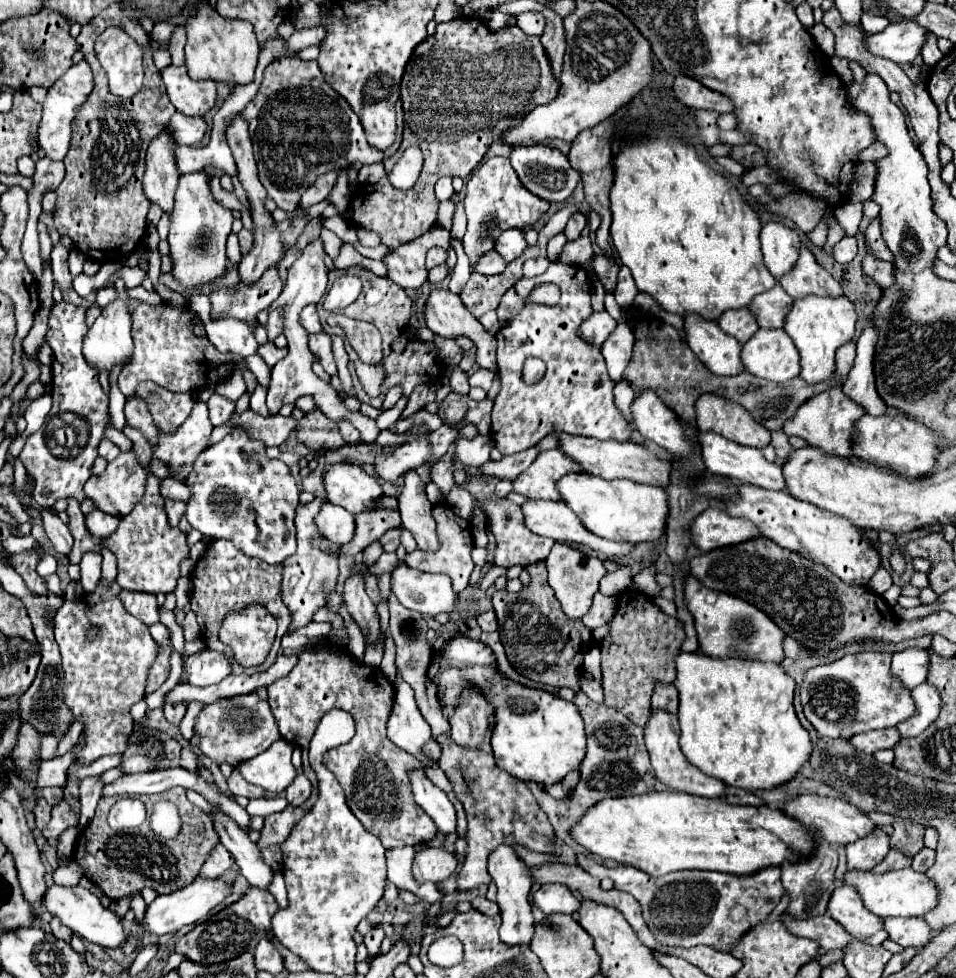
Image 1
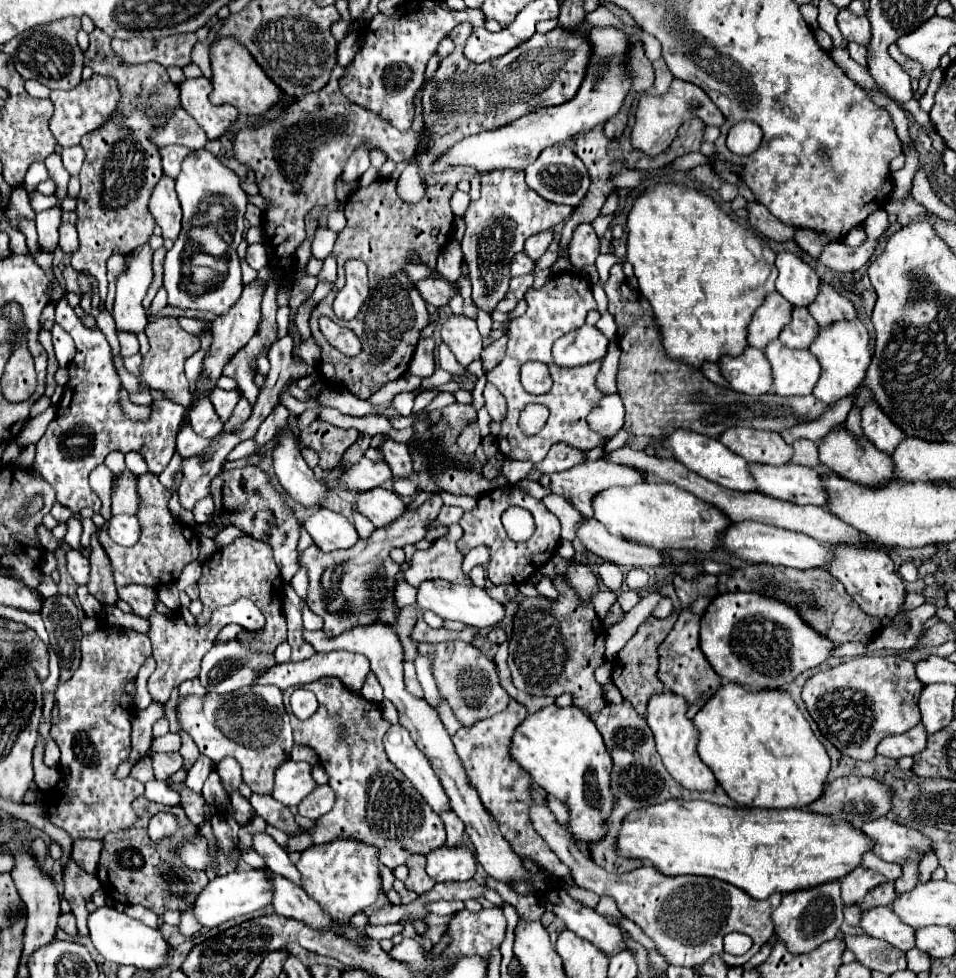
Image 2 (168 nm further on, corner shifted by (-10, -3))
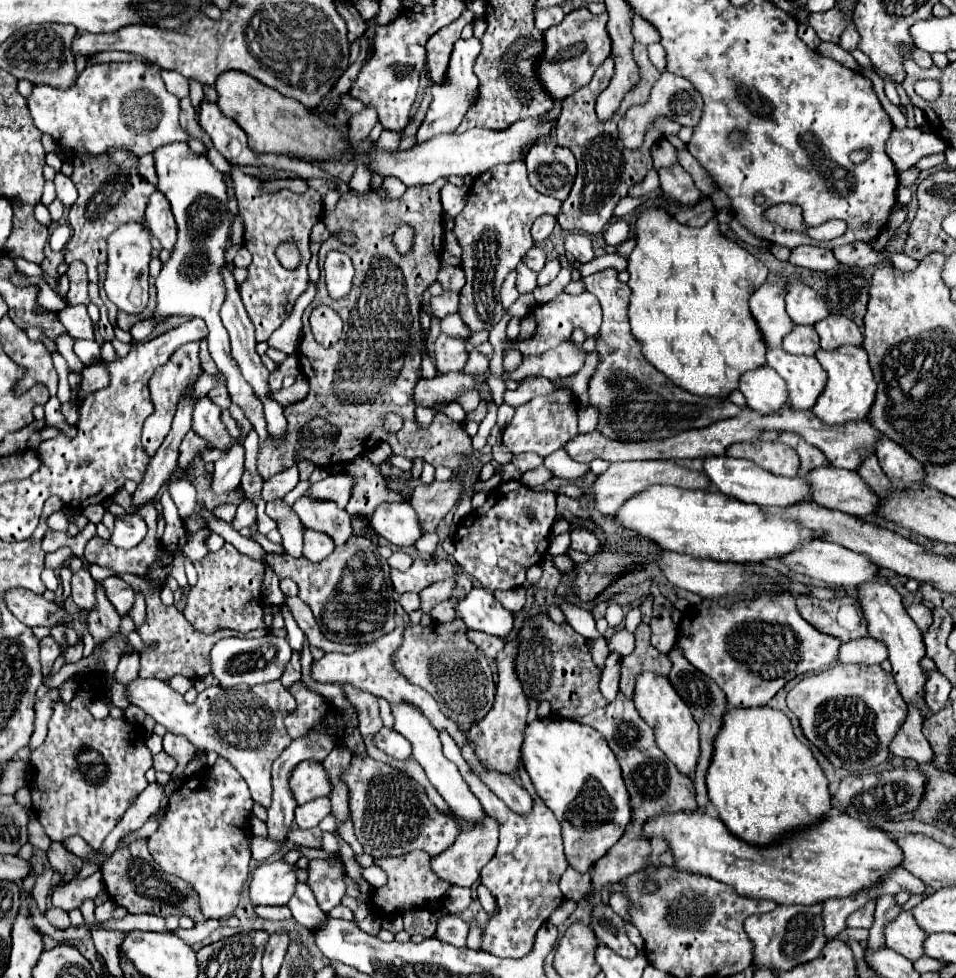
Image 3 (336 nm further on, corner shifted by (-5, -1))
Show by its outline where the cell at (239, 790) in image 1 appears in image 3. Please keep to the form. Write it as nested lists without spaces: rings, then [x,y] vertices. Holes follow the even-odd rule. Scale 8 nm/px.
[[[292,827],[286,833],[286,841],[298,843],[298,845],[306,845],[306,847],[316,847],[316,849],[320,849],[320,839],[322,839],[322,831],[318,827],[312,827],[312,829]]]

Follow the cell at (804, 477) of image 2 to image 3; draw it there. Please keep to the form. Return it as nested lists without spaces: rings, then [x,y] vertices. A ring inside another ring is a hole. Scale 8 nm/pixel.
[[[834,465],[816,467],[798,475],[810,487],[810,499],[826,509],[838,509],[854,517],[866,517],[874,511],[878,499],[856,471]]]

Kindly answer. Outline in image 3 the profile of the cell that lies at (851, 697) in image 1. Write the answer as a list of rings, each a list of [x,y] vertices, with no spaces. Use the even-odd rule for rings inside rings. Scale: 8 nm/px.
[[[836,665],[816,675],[804,677],[794,689],[788,691],[786,703],[800,719],[804,735],[834,763],[834,767],[844,767],[850,773],[868,773],[884,763],[888,757],[888,743],[906,719],[906,701],[900,695],[896,679],[880,665]]]

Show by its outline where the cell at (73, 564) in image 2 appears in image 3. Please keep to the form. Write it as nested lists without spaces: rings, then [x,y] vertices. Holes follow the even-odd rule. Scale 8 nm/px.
[[[86,569],[72,573],[72,599],[78,607],[88,609],[88,611],[94,607],[94,603],[96,603],[94,585],[96,585],[96,581],[92,579],[92,575]]]

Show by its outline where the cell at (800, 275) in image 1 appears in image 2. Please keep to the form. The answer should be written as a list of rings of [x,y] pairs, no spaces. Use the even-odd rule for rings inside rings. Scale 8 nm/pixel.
[[[829,283],[821,285],[817,299],[809,307],[809,313],[819,327],[827,327],[835,321],[853,321],[857,317],[851,301],[839,295]]]

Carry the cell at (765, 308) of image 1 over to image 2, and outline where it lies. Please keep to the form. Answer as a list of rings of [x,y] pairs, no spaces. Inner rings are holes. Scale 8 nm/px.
[[[799,307],[799,309],[793,309],[791,323],[783,329],[779,341],[789,349],[809,349],[817,333],[819,333],[819,325],[815,323],[815,319],[809,315],[807,309]]]

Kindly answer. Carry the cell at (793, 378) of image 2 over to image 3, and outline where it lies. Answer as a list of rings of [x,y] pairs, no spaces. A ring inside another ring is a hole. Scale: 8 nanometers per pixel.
[[[768,349],[766,363],[786,381],[788,403],[794,409],[812,409],[824,383],[826,371],[816,357],[790,355],[784,349]]]

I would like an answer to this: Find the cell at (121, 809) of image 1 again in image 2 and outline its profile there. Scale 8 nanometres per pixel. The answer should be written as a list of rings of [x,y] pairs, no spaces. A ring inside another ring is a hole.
[[[97,627],[97,631],[83,635],[81,639],[81,667],[73,677],[61,683],[55,691],[55,705],[59,709],[59,719],[51,727],[51,739],[61,751],[59,759],[59,783],[45,793],[45,807],[51,823],[65,829],[71,839],[103,839],[111,831],[127,829],[137,821],[131,803],[143,795],[145,783],[125,777],[115,779],[115,771],[121,763],[129,759],[131,753],[131,715],[135,697],[135,675],[143,661],[151,655],[151,641],[145,633],[123,629],[123,627]]]

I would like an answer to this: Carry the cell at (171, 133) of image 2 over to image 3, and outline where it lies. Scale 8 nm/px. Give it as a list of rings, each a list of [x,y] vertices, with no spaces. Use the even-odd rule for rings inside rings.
[[[140,61],[88,65],[70,89],[36,85],[28,97],[28,109],[36,127],[58,145],[70,147],[74,155],[84,151],[100,155],[112,149],[130,149],[142,157],[168,143],[190,141],[188,131],[178,121],[180,101],[166,91],[160,79],[160,67],[146,67]]]

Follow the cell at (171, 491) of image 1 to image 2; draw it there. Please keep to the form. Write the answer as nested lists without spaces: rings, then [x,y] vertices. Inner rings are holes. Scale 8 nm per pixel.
[[[205,497],[201,499],[195,509],[193,509],[193,515],[195,515],[195,521],[197,523],[207,523],[211,519],[211,513],[215,513],[215,507],[213,507],[213,499],[211,497]]]

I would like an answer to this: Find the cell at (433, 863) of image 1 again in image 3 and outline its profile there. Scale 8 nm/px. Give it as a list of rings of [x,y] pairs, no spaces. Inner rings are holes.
[[[486,817],[486,827],[470,827],[470,829],[460,831],[456,841],[446,851],[442,851],[438,857],[432,857],[432,861],[430,861],[432,871],[440,879],[448,881],[450,885],[470,887],[480,877],[480,869],[492,859],[496,845],[498,845],[498,823],[494,823],[494,819],[490,819],[490,817]]]

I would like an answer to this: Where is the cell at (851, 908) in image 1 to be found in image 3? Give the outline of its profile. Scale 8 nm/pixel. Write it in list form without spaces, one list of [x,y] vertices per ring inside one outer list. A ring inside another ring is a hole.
[[[902,911],[894,921],[884,925],[884,939],[886,939],[886,947],[914,961],[924,953],[922,939],[926,939],[926,933],[920,927],[916,927],[910,911]]]

